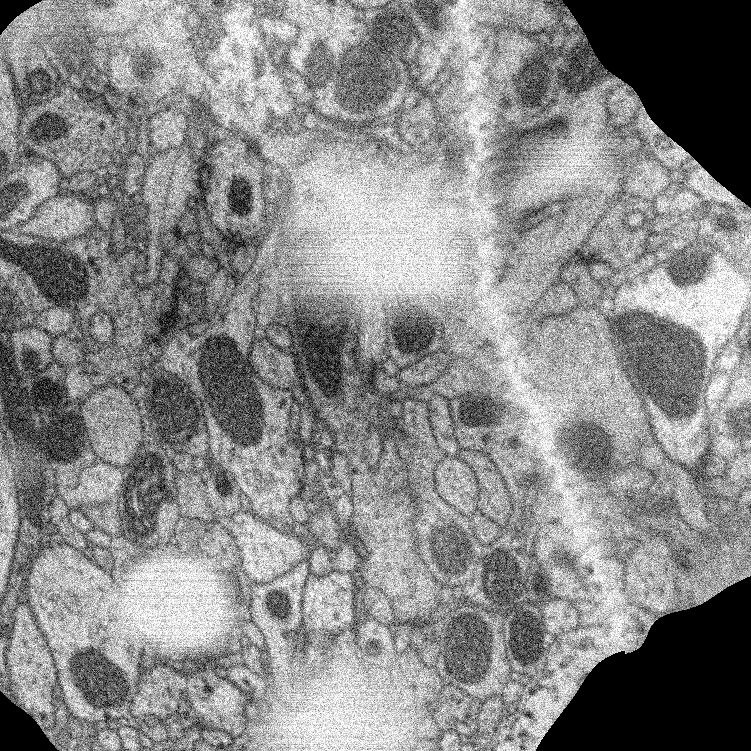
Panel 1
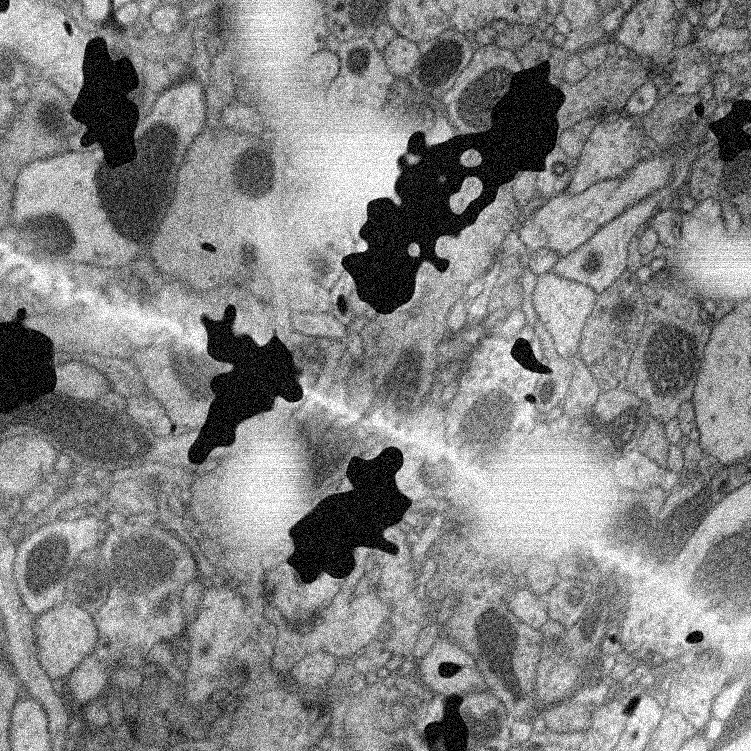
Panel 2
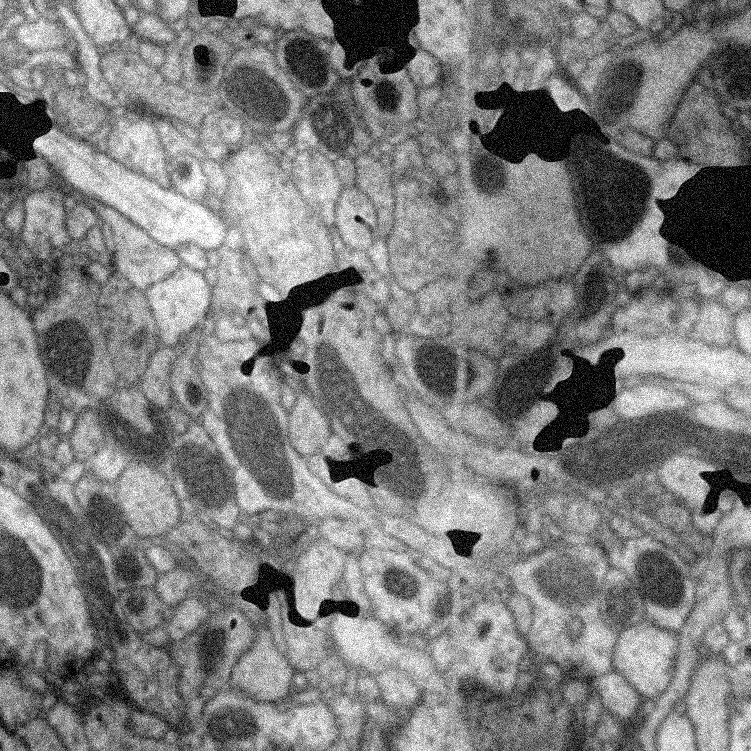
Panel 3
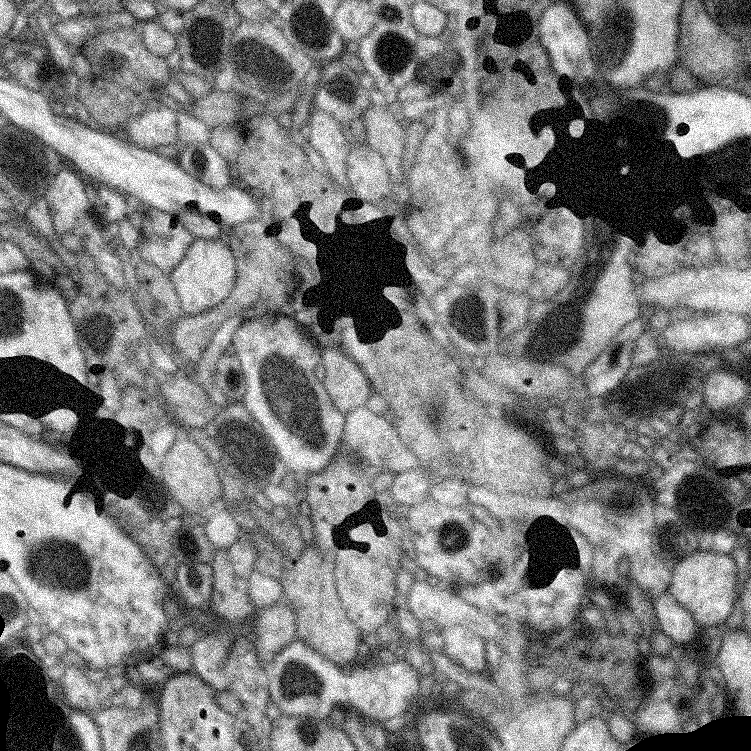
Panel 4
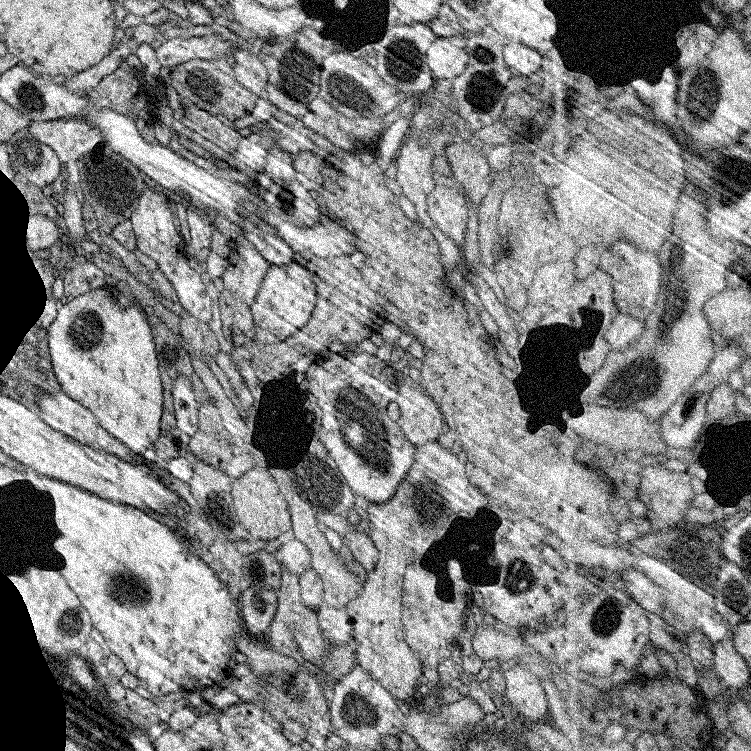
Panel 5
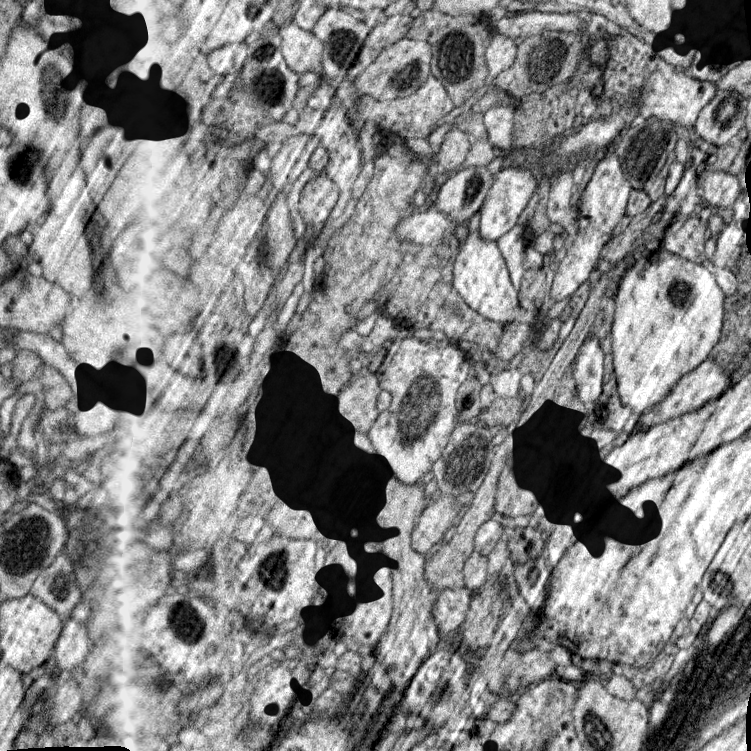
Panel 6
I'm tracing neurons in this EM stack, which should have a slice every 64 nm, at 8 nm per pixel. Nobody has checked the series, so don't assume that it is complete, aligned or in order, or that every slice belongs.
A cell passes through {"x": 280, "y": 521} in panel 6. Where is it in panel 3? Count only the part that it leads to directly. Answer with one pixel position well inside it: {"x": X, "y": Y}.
{"x": 345, "y": 535}

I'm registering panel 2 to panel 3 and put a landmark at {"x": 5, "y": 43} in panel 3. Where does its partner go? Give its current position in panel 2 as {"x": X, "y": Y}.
{"x": 740, "y": 50}

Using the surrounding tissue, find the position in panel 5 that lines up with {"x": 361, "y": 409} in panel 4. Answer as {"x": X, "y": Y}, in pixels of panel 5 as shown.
{"x": 433, "y": 446}

